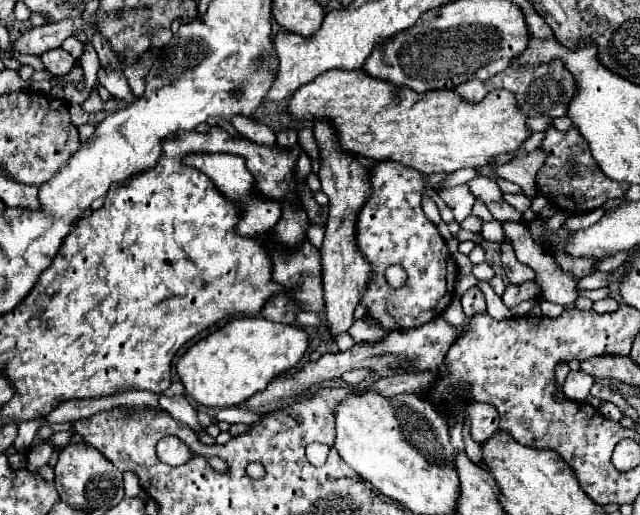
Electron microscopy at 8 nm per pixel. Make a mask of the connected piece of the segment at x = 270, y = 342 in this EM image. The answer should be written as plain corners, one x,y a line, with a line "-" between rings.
240,317
240,319
230,321
222,329
214,331
206,339
200,339
196,345
192,345
180,357
176,369
178,369
180,381
186,387
188,397
192,401
196,401
198,405
204,405
204,407
232,407
232,405
244,403
254,393
264,391
266,385
274,377
294,369
298,365
298,361
304,357
306,349
308,349
308,333
302,327
282,325
282,323
262,319
262,317

